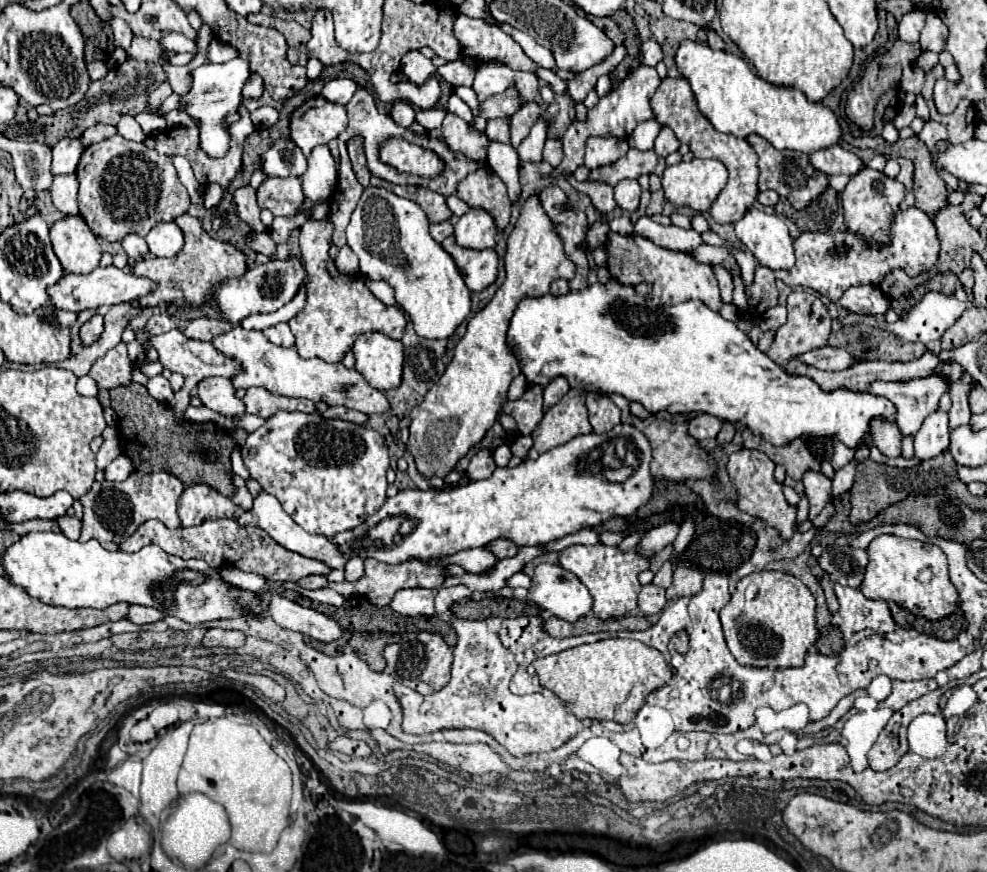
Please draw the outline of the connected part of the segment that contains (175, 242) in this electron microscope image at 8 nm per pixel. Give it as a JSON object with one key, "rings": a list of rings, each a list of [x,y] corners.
{"rings":[[[174,221],[158,223],[146,235],[146,243],[156,257],[174,257],[184,247],[184,235]]]}

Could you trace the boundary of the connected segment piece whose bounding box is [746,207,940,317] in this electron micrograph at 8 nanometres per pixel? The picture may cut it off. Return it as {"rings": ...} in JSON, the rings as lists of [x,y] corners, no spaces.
{"rings":[[[910,207],[906,211],[896,213],[892,221],[892,243],[888,245],[866,245],[862,237],[848,231],[836,231],[836,233],[826,231],[826,233],[802,233],[794,241],[794,249],[796,249],[796,265],[788,271],[770,271],[766,267],[756,267],[758,275],[754,275],[754,283],[746,287],[748,315],[760,317],[766,309],[778,305],[778,289],[774,283],[776,279],[782,279],[786,285],[810,287],[820,295],[838,301],[848,287],[880,285],[882,279],[894,269],[902,269],[910,277],[916,277],[936,265],[940,241],[932,217],[916,207]]]}

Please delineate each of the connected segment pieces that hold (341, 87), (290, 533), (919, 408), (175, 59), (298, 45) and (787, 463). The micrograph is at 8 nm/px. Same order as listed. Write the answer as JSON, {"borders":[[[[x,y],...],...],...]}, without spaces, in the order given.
{"borders":[[[[334,79],[324,85],[322,97],[332,103],[346,105],[352,99],[352,95],[356,93],[356,89],[358,89],[358,85],[352,79]]],[[[262,491],[262,493],[254,499],[254,507],[252,507],[248,513],[244,513],[244,515],[238,519],[238,523],[240,523],[242,527],[244,527],[244,525],[260,527],[260,529],[264,529],[276,543],[280,543],[280,545],[286,547],[288,551],[300,553],[300,555],[310,557],[310,559],[318,559],[318,561],[326,563],[330,569],[344,569],[344,565],[346,565],[346,557],[340,553],[338,545],[332,543],[332,539],[328,539],[328,537],[324,537],[324,535],[312,535],[312,533],[304,531],[300,525],[296,525],[296,523],[292,521],[292,517],[282,509],[280,501],[278,501],[274,495],[270,495],[270,493],[264,493],[264,491]]],[[[930,375],[926,379],[912,379],[906,383],[872,383],[870,393],[890,399],[898,409],[898,429],[902,435],[916,435],[924,419],[938,411],[942,393],[948,391],[946,379]]],[[[160,45],[160,55],[162,55],[162,57],[166,57],[166,59],[170,59],[170,63],[172,63],[172,65],[186,65],[186,63],[190,63],[190,61],[194,59],[194,55],[192,55],[192,53],[174,53],[174,51],[164,49],[162,45]]],[[[254,13],[246,17],[250,23],[254,25],[264,25],[264,27],[274,27],[278,29],[286,41],[288,41],[288,61],[294,65],[306,65],[308,57],[306,57],[306,43],[310,41],[310,31],[304,29],[300,23],[296,21],[286,21],[280,17],[270,17],[264,13]]],[[[748,427],[742,429],[742,439],[746,449],[758,449],[766,453],[776,465],[784,465],[794,481],[802,481],[802,475],[806,471],[820,471],[820,463],[810,455],[802,439],[794,439],[788,447],[774,447],[772,443],[752,435]]]]}

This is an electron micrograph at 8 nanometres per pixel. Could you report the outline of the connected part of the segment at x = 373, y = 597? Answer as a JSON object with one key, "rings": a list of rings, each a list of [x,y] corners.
{"rings":[[[366,559],[364,561],[364,575],[358,579],[358,581],[344,581],[344,583],[328,583],[324,575],[308,575],[304,579],[298,581],[298,585],[302,589],[320,589],[320,587],[332,587],[334,591],[338,591],[340,595],[344,597],[350,597],[350,595],[364,595],[368,597],[374,605],[378,607],[384,607],[392,601],[394,593],[398,589],[404,589],[404,587],[426,587],[426,589],[438,589],[442,583],[444,583],[444,575],[442,575],[442,567],[428,567],[424,565],[422,561],[418,559],[410,559],[410,561],[404,561],[404,563],[396,563],[396,565],[388,565],[388,563],[380,563],[376,559]]]}

